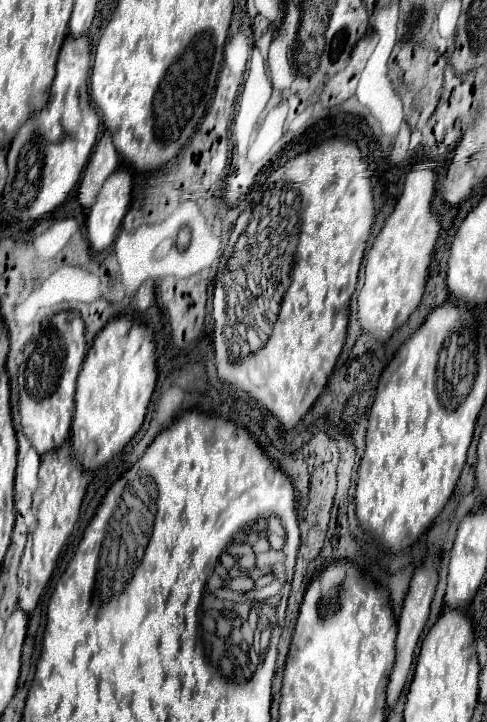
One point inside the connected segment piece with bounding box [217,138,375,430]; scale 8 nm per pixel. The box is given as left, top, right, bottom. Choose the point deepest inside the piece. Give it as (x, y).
(312, 218)

